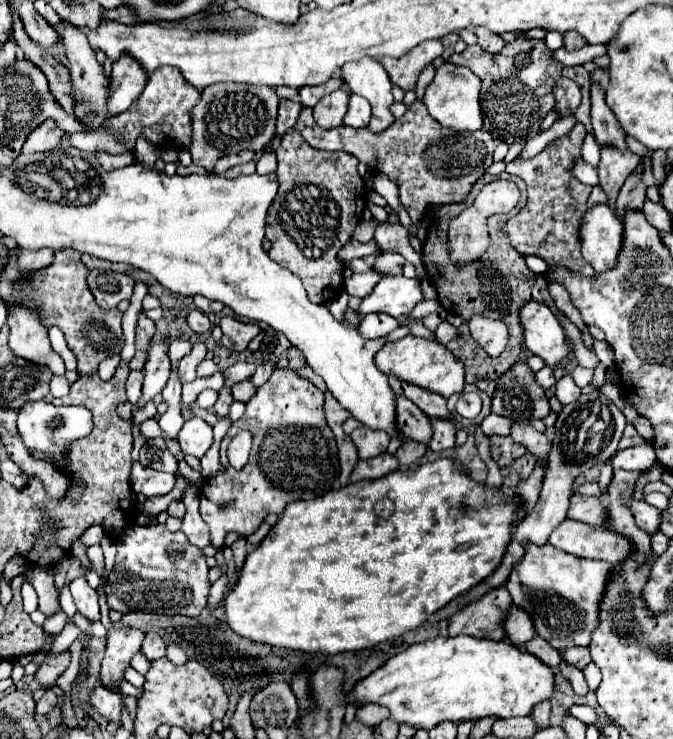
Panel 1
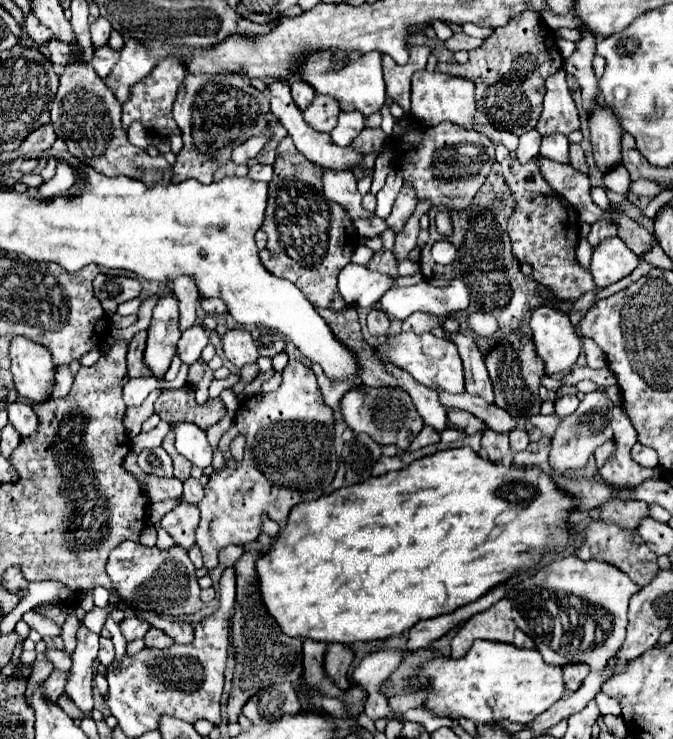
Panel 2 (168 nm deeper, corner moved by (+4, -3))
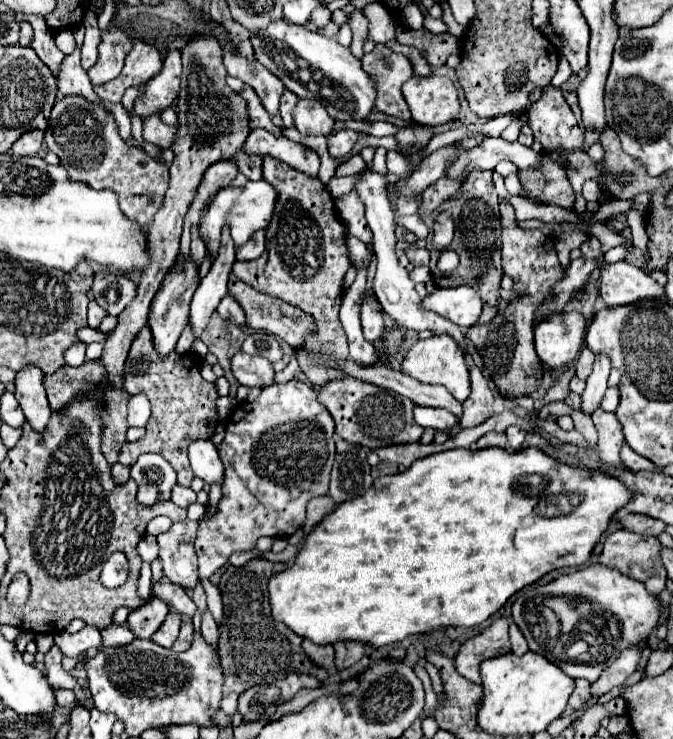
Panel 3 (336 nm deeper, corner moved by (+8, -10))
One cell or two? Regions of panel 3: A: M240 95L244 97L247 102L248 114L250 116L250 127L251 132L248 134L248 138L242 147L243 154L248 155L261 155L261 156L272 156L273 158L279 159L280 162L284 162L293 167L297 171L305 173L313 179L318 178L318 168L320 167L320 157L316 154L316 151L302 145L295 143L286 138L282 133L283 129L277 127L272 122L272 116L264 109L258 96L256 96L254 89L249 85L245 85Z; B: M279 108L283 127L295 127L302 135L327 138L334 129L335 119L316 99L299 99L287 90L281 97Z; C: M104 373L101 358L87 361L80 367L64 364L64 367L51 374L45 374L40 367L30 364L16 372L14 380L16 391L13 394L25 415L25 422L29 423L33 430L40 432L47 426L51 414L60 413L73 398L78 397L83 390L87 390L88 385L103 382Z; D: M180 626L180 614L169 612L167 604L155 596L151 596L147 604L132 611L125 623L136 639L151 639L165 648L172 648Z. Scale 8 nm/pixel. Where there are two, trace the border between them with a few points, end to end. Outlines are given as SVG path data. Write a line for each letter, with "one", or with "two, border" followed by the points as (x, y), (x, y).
A: two, border (251, 130), (260, 126), (277, 135), (282, 135)
B: two, border (299, 99), (292, 111), (294, 126)
C: two, border (45, 374), (43, 386), (48, 405), (53, 412)
D: two, border (169, 612), (161, 625), (151, 635), (151, 638)

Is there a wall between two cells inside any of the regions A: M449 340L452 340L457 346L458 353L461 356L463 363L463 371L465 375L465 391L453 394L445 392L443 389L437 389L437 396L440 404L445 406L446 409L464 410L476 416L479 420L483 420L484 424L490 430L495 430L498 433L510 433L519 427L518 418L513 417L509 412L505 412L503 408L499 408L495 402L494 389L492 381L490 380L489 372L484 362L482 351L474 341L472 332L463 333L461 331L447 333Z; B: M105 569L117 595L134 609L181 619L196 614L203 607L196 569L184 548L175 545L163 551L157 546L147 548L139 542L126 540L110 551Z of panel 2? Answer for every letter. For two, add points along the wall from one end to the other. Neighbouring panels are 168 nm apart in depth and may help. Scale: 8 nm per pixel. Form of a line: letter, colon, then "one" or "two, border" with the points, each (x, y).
A: two, border (465, 391), (480, 395), (492, 404)
B: one

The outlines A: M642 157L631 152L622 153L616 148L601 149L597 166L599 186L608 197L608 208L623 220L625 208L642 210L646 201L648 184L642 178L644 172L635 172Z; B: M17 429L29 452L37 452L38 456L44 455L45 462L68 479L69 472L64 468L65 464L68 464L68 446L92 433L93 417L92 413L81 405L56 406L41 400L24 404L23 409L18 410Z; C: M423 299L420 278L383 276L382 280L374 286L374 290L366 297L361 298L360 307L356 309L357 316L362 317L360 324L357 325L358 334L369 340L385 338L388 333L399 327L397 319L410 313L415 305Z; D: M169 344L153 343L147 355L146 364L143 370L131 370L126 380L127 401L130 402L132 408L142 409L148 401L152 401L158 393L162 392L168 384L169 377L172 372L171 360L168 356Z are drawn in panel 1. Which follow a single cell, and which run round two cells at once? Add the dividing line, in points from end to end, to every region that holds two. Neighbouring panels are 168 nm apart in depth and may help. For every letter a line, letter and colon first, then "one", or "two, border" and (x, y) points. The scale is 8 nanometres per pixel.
A: two, border (634, 172), (623, 181), (619, 188), (615, 199), (615, 211)
B: one
C: two, border (362, 317), (370, 312), (385, 312), (396, 320)
D: two, border (143, 370), (140, 396), (134, 404)

